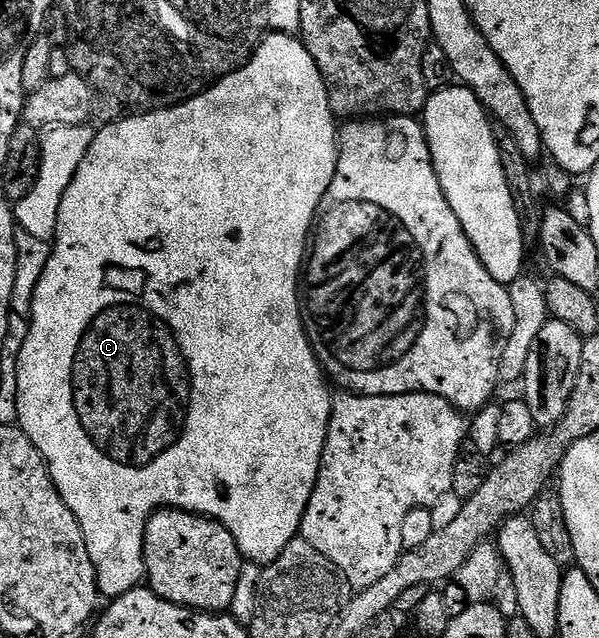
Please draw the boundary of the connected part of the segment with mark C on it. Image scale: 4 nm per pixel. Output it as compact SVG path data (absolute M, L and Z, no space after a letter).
M270 32L257 46L255 56L250 59L244 69L227 75L224 81L217 82L215 87L205 89L201 92L201 96L193 98L191 103L175 105L168 111L148 113L148 115L139 115L138 117L124 117L122 121L102 124L100 126L102 129L98 128L94 132L93 142L87 153L83 155L79 169L75 171L71 187L67 187L67 191L59 203L57 232L53 234L49 257L46 259L41 278L38 279L37 286L31 294L33 302L29 305L29 311L27 310L29 330L26 333L22 349L17 355L16 424L25 434L26 440L37 449L41 458L44 459L49 468L49 478L53 481L57 494L63 499L65 506L73 512L79 523L81 534L85 540L83 553L91 566L91 572L97 582L98 594L102 598L121 597L127 591L136 589L142 584L145 525L149 522L149 516L156 513L158 509L182 509L184 513L198 513L201 517L216 521L218 525L222 525L232 535L242 558L258 567L271 564L298 536L301 516L305 513L305 506L309 504L313 487L317 482L317 467L322 447L325 445L325 432L329 430L329 415L334 399L334 394L329 393L330 386L327 384L327 378L321 364L317 362L317 357L309 345L309 337L301 325L301 306L299 304L299 274L302 272L303 262L307 257L307 242L310 240L311 230L315 225L317 208L321 205L321 199L335 175L335 167L337 166L339 129L336 124L333 126L333 121L335 122L335 114L329 107L325 83L322 81L309 52L296 36Z

